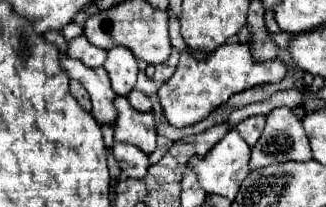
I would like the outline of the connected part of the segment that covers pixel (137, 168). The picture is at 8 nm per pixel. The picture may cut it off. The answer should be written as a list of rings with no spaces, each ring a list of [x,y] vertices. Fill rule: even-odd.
[[[114,143],[114,157],[118,159],[124,177],[130,179],[142,179],[148,173],[150,161],[148,155],[142,153],[138,147],[128,145],[128,143]]]

